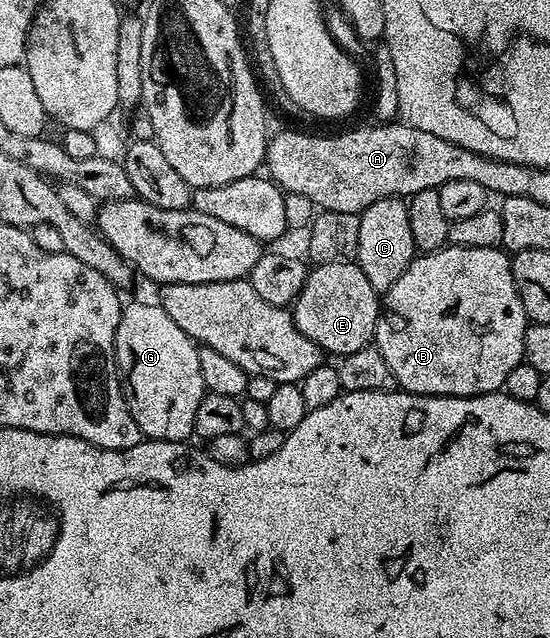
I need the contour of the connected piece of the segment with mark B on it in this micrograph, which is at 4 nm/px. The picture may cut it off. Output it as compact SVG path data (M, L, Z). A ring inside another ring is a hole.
M447 245L435 253L416 256L401 275L401 279L397 279L397 283L393 283L393 287L389 287L386 293L382 294L373 344L381 351L381 355L385 355L385 363L389 363L389 371L393 371L396 386L400 390L422 393L429 397L476 397L482 393L500 392L505 379L509 376L509 371L513 371L513 367L524 364L523 348L528 324L525 307L521 307L521 299L517 295L517 287L513 283L511 257L502 248Z

